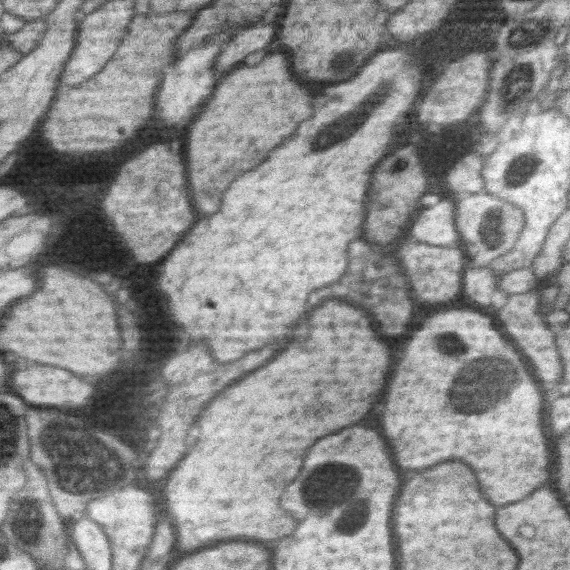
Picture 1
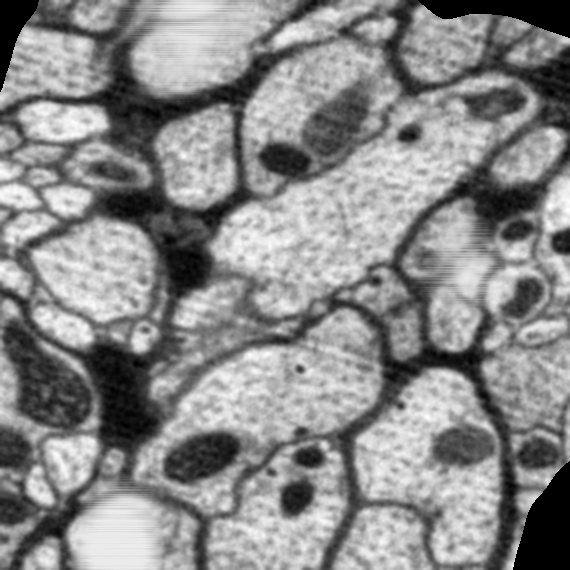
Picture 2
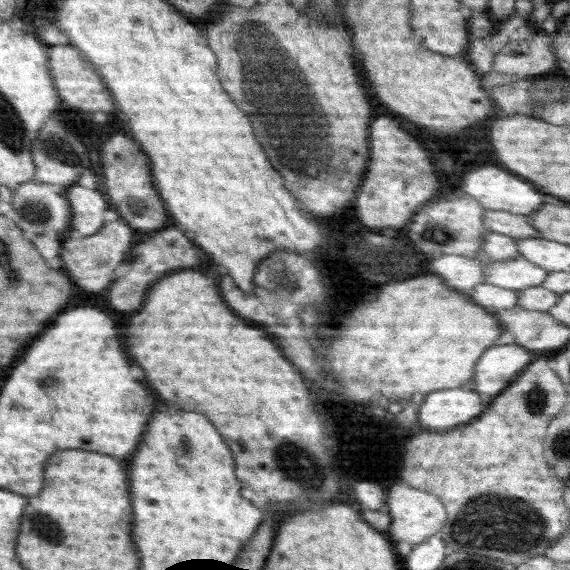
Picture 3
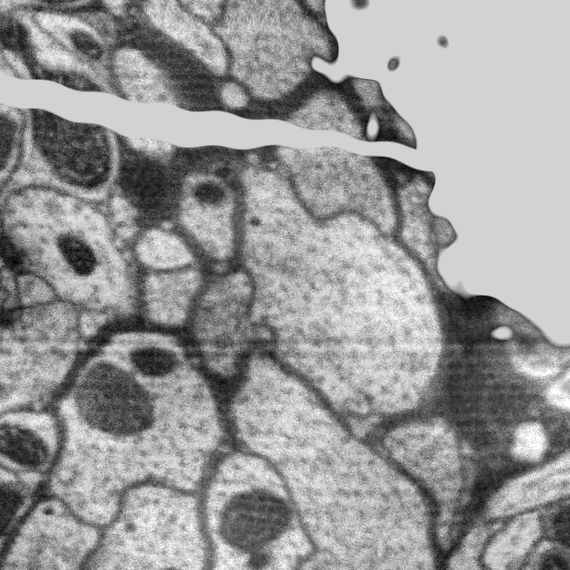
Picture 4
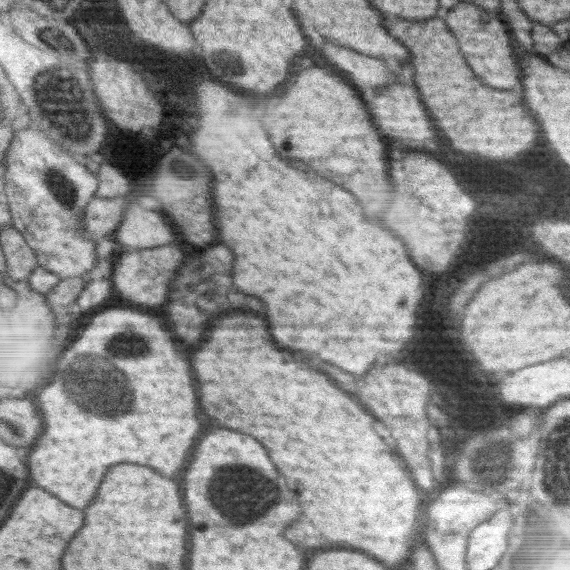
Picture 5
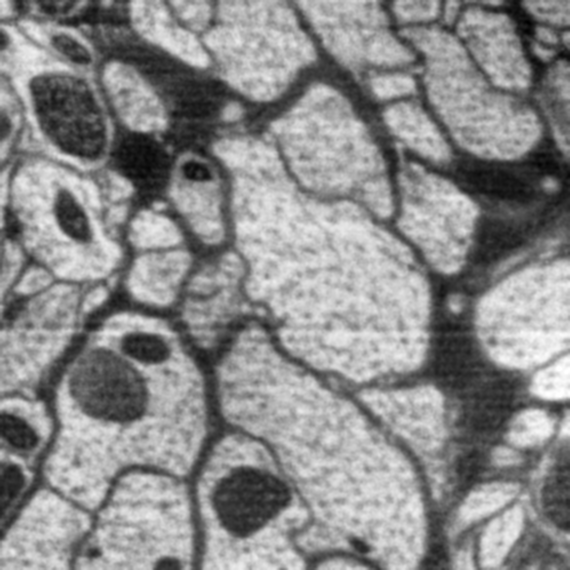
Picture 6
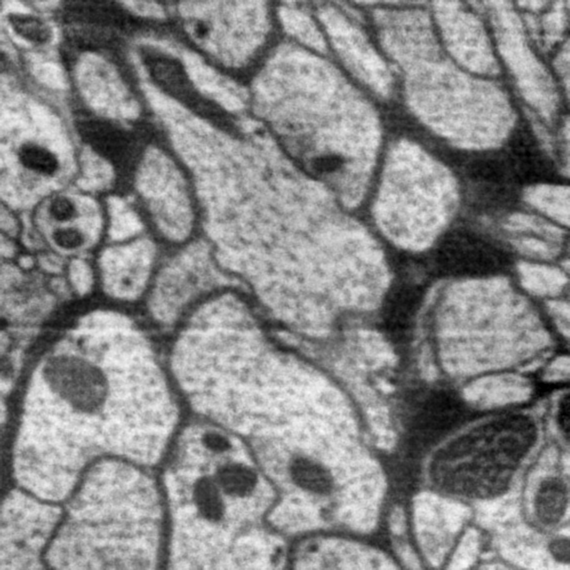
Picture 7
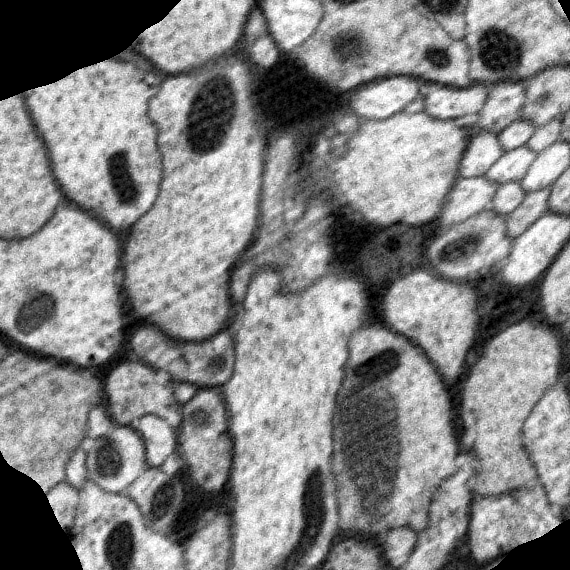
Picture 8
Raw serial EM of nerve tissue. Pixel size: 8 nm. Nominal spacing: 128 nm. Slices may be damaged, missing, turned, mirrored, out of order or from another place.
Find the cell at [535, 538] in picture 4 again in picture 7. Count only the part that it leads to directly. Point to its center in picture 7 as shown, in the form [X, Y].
[465, 557]

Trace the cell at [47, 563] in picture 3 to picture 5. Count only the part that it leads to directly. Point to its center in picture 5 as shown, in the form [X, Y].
[133, 550]

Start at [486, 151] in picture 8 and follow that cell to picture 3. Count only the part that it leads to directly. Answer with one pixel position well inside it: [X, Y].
[486, 294]

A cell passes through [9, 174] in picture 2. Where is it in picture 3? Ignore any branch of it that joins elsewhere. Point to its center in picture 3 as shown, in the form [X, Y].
[550, 255]

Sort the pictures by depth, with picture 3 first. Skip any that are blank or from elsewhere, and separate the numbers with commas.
3, 8, 2, 7, 1, 5, 6, 4

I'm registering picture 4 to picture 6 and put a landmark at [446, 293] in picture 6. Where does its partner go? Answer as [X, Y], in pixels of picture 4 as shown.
[444, 304]

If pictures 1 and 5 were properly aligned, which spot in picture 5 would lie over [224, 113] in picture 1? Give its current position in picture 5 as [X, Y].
[345, 113]

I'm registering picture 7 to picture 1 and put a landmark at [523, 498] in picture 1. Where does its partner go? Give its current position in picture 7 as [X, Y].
[46, 498]

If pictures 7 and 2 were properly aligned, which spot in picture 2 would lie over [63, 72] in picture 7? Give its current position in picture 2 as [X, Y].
[563, 155]

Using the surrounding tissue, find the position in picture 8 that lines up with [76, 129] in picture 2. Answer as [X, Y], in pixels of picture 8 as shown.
[539, 237]

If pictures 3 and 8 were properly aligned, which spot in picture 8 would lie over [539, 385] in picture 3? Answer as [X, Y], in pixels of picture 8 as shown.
[458, 75]

